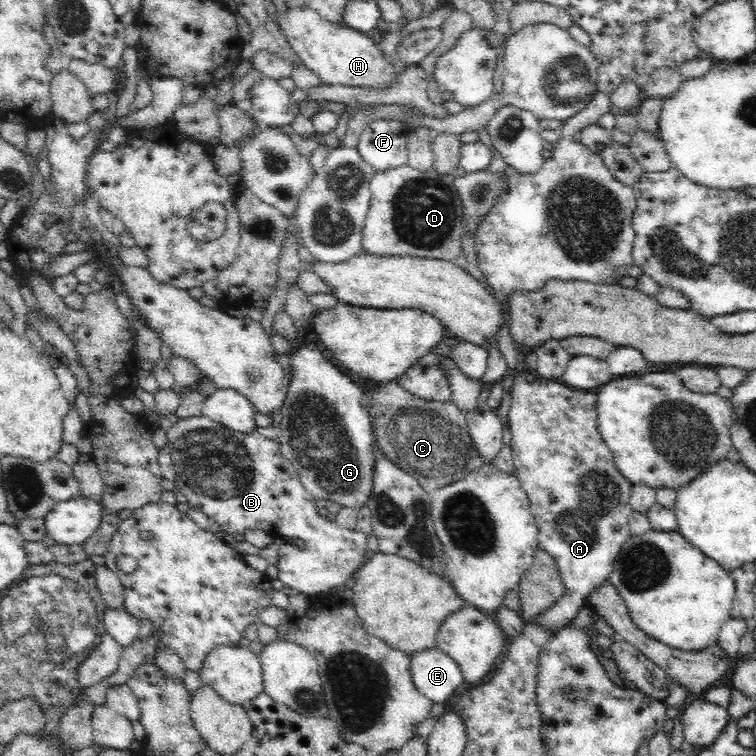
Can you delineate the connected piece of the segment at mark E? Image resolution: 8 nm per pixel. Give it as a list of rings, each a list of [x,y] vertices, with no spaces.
[[[437,648],[416,652],[409,659],[413,685],[433,703],[446,705],[464,681],[454,660]]]

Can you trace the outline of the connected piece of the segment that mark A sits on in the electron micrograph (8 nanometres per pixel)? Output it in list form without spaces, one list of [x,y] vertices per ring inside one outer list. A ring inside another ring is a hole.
[[[515,374],[513,377],[508,413],[515,465],[513,476],[527,495],[533,523],[538,529],[537,544],[553,557],[565,587],[565,595],[554,606],[529,622],[554,629],[554,634],[564,628],[567,620],[577,616],[594,588],[608,580],[622,545],[632,536],[629,518],[633,510],[629,499],[633,487],[618,473],[610,450],[596,432],[596,412],[596,395],[588,394],[588,391],[572,389],[559,380],[536,379],[533,383],[527,383],[522,374]]]

